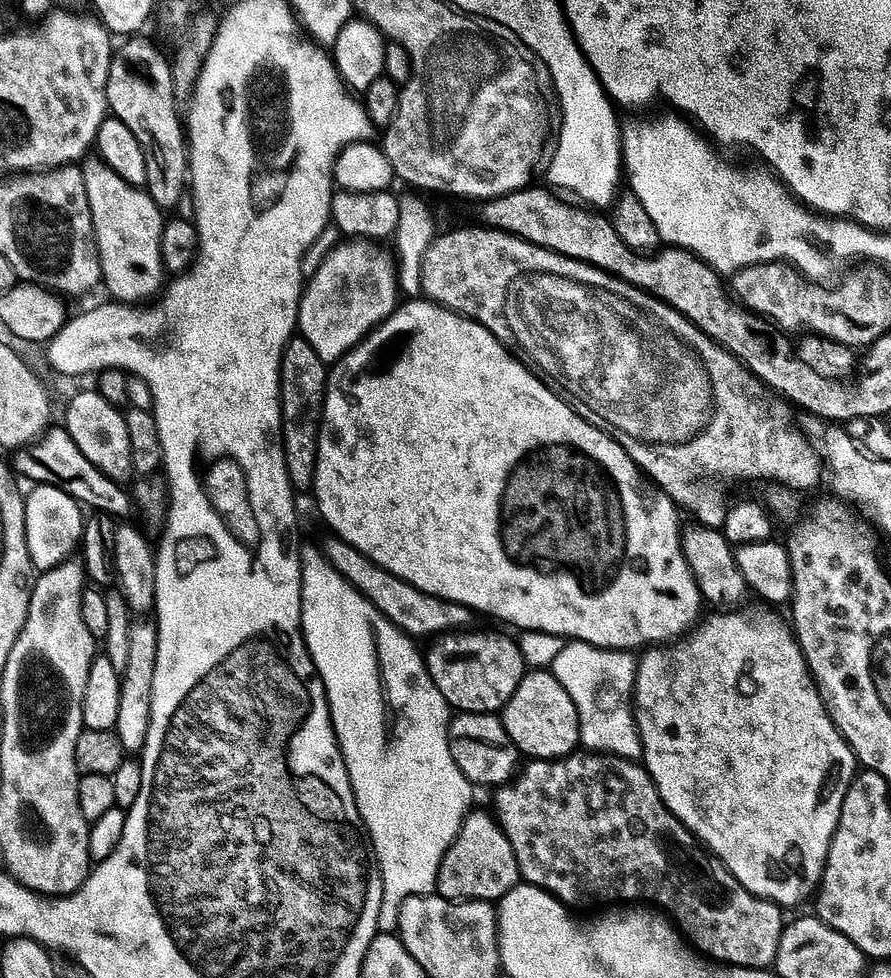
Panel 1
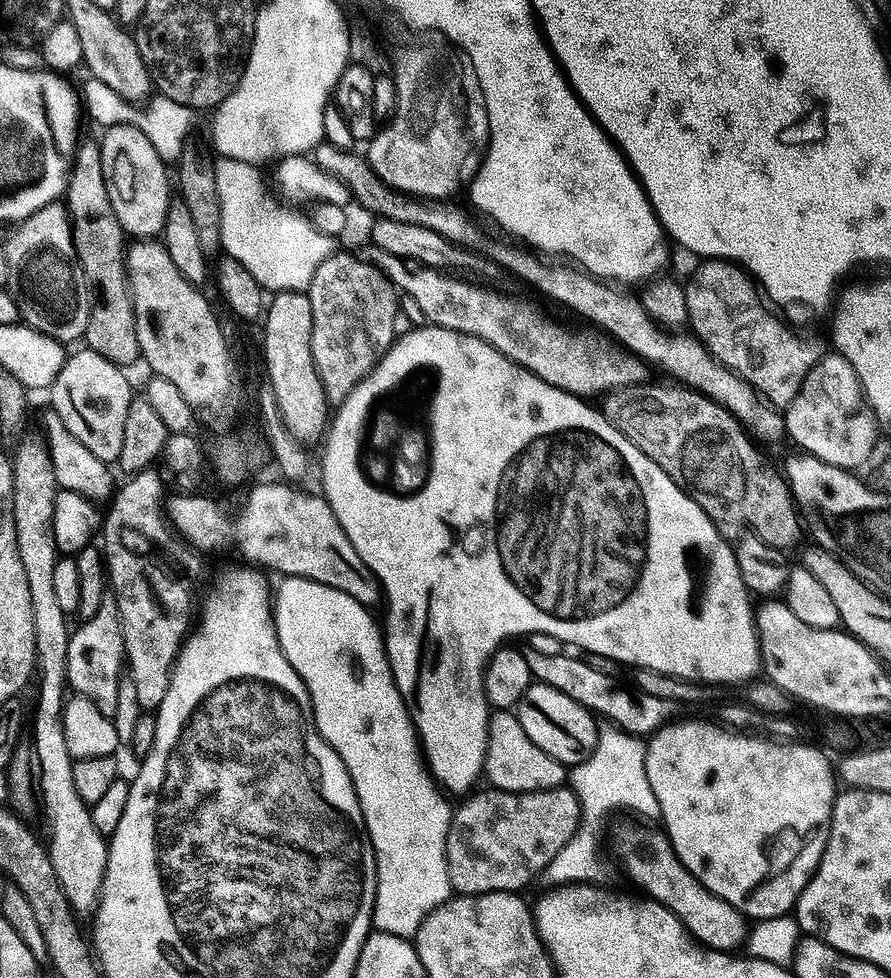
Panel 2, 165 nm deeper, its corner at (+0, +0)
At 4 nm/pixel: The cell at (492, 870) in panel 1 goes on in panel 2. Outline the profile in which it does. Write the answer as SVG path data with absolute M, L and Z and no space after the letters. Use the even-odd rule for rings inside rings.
M568 786L553 792L530 794L487 791L477 791L469 795L461 803L465 804L455 809L452 818L448 831L448 873L453 893L462 896L485 896L499 892L523 893L523 888L531 880L536 880L539 876L541 879L547 873L554 858L558 858L558 854L576 837L582 819L580 799Z

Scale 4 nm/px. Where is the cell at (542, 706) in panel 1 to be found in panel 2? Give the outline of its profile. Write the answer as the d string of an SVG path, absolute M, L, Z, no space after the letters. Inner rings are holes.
M533 683L519 702L518 715L522 722L522 730L530 734L530 742L534 742L538 750L546 750L550 758L558 758L558 762L563 764L584 764L598 746L601 725L596 724L597 717L573 698L552 689L550 685Z

